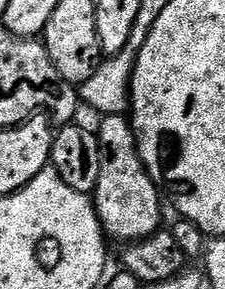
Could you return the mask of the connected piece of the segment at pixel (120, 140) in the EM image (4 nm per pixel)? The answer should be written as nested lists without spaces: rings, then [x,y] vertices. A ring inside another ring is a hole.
[[[127,116],[99,118],[100,129],[95,130],[98,139],[98,155],[102,155],[102,168],[98,170],[98,187],[94,194],[96,213],[100,216],[100,227],[109,238],[112,237],[119,243],[131,243],[149,237],[161,228],[160,225],[160,200],[162,194],[155,183],[150,179],[146,167],[140,158],[136,146],[136,133],[132,130],[132,122]]]

